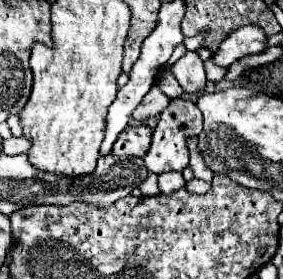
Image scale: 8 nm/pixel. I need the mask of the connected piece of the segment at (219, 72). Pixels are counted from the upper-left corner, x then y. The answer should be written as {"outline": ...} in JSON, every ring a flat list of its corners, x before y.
{"outline":[[208,59,204,62,204,67,206,71,207,81,216,82,223,79,228,68,220,67,212,62,212,59]]}

